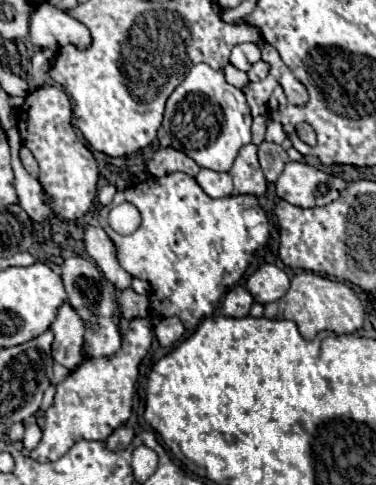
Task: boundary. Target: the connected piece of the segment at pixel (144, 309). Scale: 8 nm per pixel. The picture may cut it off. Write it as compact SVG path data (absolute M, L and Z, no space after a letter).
M132 287L124 289L120 293L120 299L118 301L120 301L120 307L122 307L122 315L126 319L134 319L140 313L148 313L148 307L150 307L148 295L138 295Z

